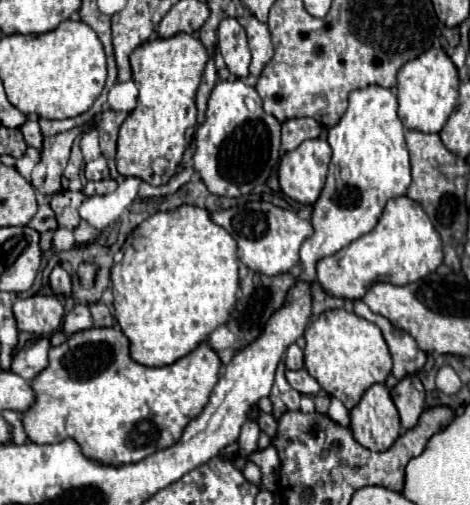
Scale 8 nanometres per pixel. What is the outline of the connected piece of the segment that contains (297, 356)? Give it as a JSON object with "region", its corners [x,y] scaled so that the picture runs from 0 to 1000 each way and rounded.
{"region":[[[619,681],[606,697],[606,725],[615,733],[636,733],[645,729],[645,693],[632,681]]]}

